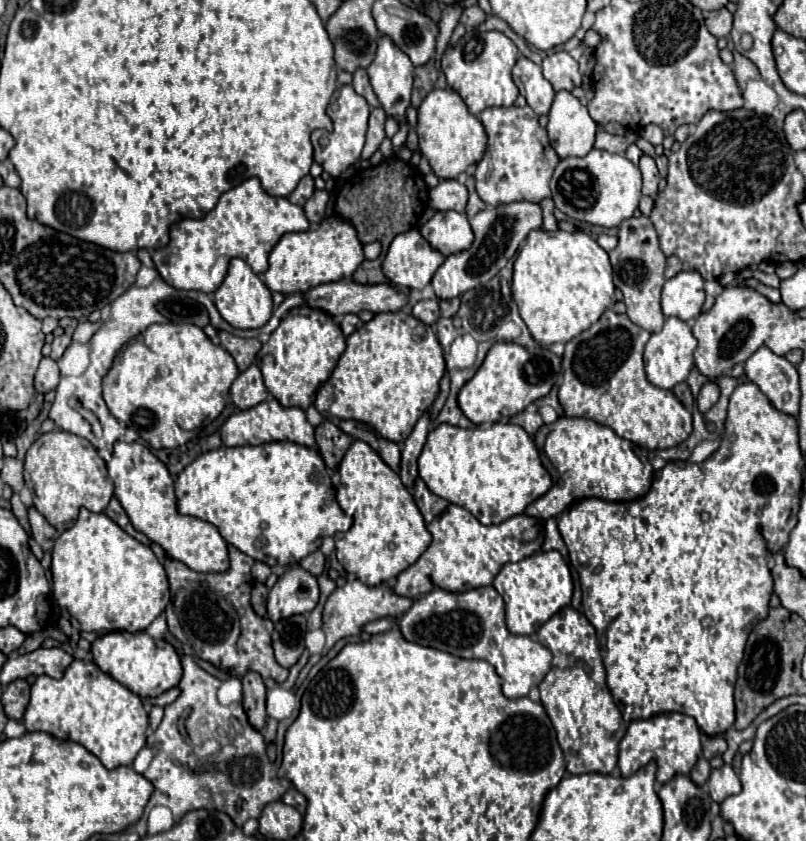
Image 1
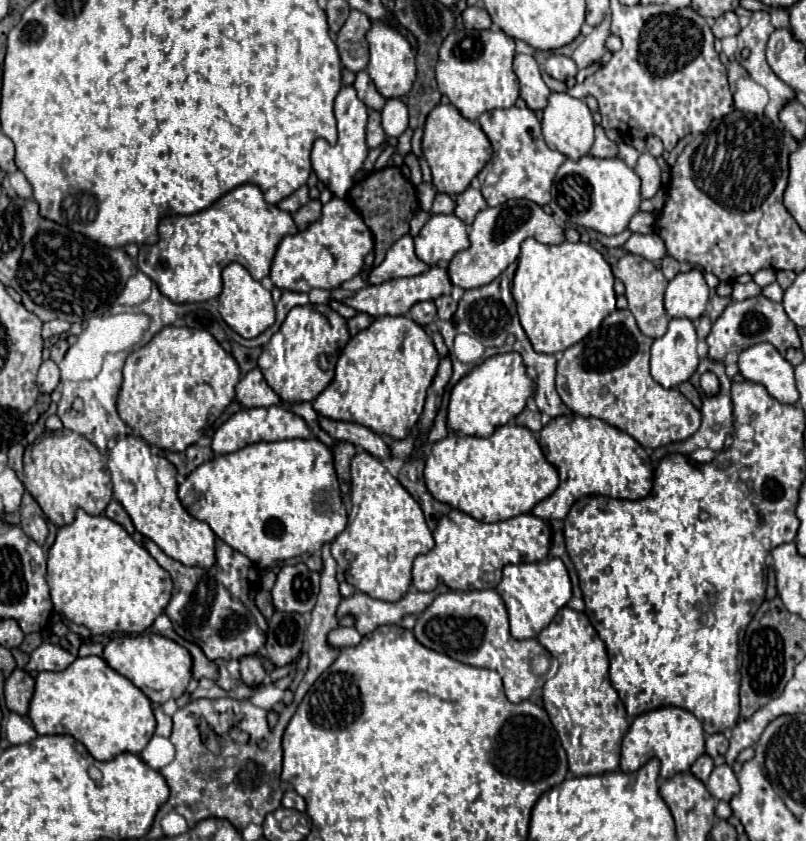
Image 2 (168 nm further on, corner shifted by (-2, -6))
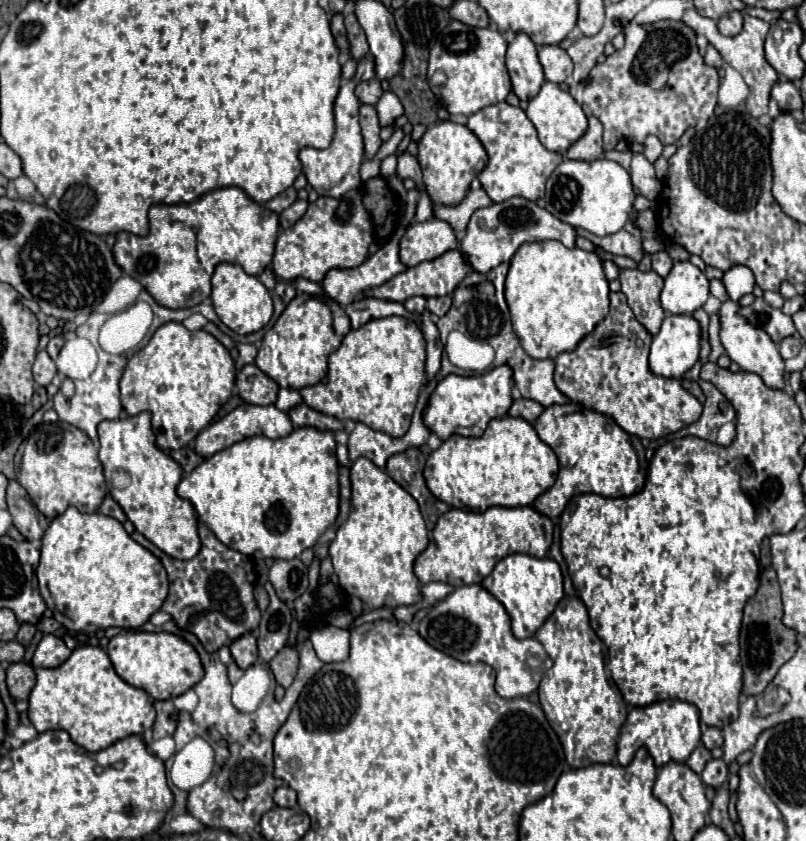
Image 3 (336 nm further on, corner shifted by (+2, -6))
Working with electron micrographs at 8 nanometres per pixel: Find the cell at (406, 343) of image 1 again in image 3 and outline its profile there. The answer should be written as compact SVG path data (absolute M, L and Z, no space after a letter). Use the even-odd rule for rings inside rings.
M388 316L370 320L364 326L350 330L342 344L328 356L328 378L322 384L314 384L308 388L300 388L302 400L314 410L334 416L338 420L354 420L372 426L372 430L380 430L388 436L400 438L408 430L408 422L412 418L420 386L424 384L424 362L426 362L426 342L422 330L416 322L402 316Z

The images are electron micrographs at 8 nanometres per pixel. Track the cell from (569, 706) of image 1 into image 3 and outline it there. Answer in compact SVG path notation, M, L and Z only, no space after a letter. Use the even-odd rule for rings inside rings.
M564 596L552 616L536 632L536 638L554 662L554 666L544 672L538 688L540 706L560 738L566 762L572 768L614 762L616 740L620 726L626 722L628 706L606 668L602 640L588 622L584 602L578 596Z

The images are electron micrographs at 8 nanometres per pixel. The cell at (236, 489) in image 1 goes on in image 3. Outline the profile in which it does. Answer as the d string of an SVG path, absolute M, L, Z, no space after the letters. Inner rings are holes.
M302 426L276 440L266 436L244 438L206 458L192 474L184 476L178 484L178 494L192 502L200 520L232 550L254 558L298 558L302 550L316 544L320 534L324 534L338 516L338 458L334 432Z

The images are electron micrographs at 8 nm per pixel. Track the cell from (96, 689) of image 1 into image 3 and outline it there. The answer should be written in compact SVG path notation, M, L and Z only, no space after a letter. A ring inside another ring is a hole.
M84 646L84 648L76 648L70 654L70 658L58 668L36 668L36 686L32 688L32 694L30 694L28 716L38 732L66 730L78 746L86 748L88 752L100 752L130 734L144 734L144 730L152 728L156 712L148 692L124 682L116 674L108 654L102 648Z

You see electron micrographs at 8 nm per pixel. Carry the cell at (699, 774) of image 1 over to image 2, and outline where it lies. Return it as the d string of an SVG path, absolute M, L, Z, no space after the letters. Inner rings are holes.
M702 754L702 756L694 762L694 766L692 766L692 774L694 774L698 780L702 780L704 784L708 782L708 776L712 774L712 770L714 770L714 764L712 764L712 758L710 758L708 754Z

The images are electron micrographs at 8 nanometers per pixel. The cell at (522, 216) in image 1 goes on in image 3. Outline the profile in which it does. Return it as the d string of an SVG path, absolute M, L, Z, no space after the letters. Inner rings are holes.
M510 198L506 202L498 202L488 208L480 208L472 214L466 236L460 244L460 250L464 252L472 270L484 274L484 272L496 268L498 264L508 262L522 244L546 242L546 240L558 240L564 246L574 248L576 246L576 228L560 222L556 216L552 216L546 208L540 208L536 202L530 202L526 198Z

